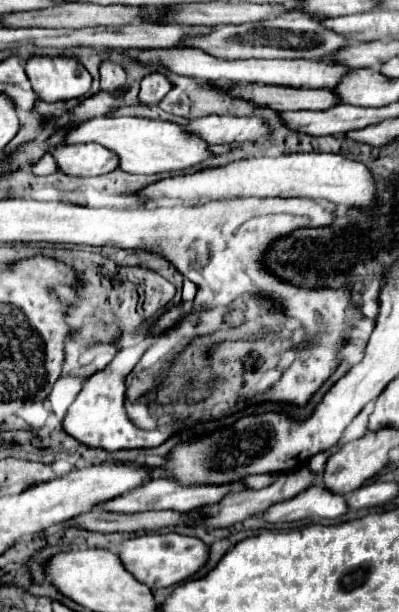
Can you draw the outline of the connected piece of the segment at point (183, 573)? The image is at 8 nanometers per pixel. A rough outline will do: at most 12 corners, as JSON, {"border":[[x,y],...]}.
{"border":[[144,534],[118,556],[158,590],[208,564],[208,544],[184,534]]}

